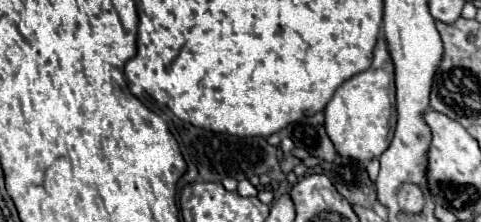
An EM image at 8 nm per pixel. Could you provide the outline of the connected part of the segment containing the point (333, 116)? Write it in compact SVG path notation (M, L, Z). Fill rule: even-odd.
M379 37L373 53L373 63L367 71L347 79L325 107L325 129L341 157L355 161L377 159L391 143L397 123L395 109L395 79L393 61L387 51L387 43Z

